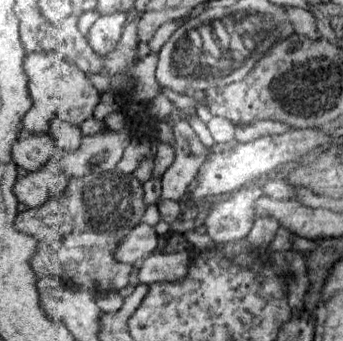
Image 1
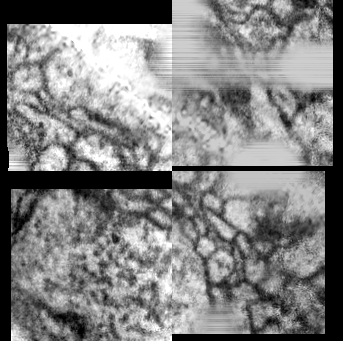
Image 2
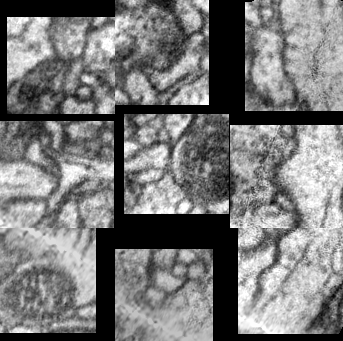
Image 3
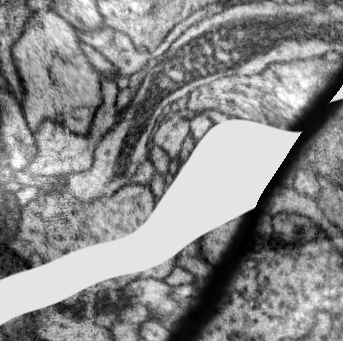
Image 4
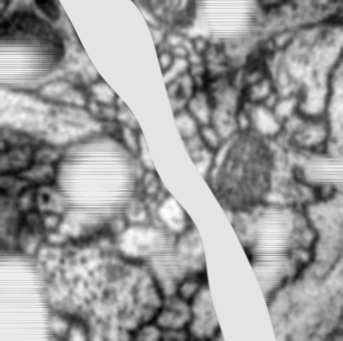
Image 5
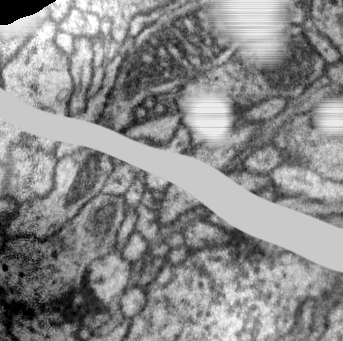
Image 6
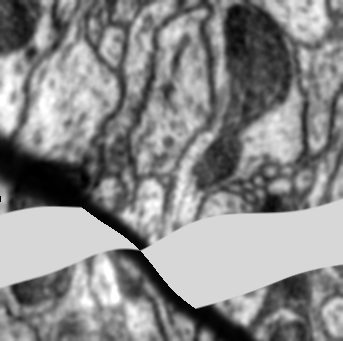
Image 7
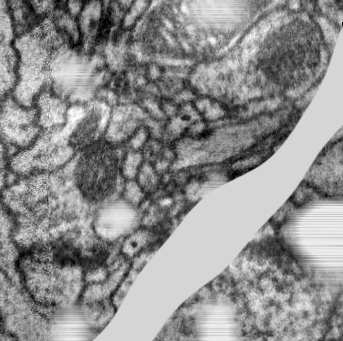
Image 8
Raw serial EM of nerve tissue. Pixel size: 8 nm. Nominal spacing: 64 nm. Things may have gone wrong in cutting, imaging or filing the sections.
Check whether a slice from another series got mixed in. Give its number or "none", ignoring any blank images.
7

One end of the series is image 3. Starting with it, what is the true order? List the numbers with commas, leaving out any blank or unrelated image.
3, 5, 1, 8, 6, 4, 2

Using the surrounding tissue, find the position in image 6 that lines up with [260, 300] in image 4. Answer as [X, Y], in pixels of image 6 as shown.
[258, 299]

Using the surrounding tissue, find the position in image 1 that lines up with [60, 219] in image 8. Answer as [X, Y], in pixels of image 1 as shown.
[70, 242]

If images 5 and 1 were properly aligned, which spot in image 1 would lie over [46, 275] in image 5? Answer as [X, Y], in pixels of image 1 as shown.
[266, 312]

